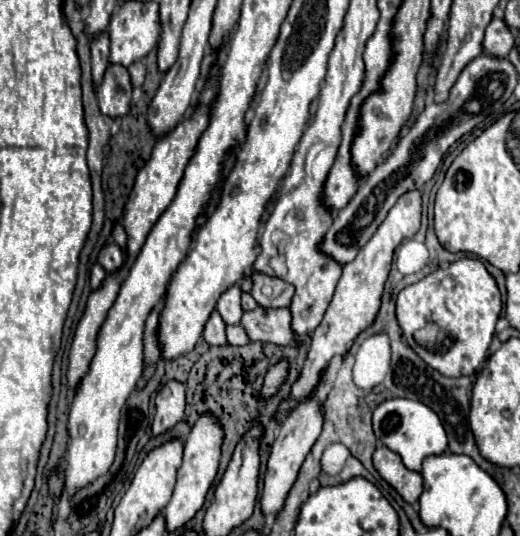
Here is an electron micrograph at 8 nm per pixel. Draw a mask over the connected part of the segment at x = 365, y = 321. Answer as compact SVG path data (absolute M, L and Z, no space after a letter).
M420 190L408 192L404 194L388 212L386 220L380 224L380 228L376 230L376 234L370 238L370 242L358 252L354 262L344 264L342 268L342 276L340 282L336 286L334 298L320 322L320 326L314 330L312 334L312 344L308 350L308 358L298 374L298 378L294 380L292 388L290 388L290 396L278 406L278 410L274 412L274 420L280 422L282 416L288 416L302 400L308 400L314 392L316 386L322 380L324 370L328 368L330 360L334 356L346 356L354 344L354 340L358 338L360 332L364 332L366 328L370 328L376 322L376 316L380 312L380 304L382 304L382 292L384 292L384 282L388 278L390 272L390 264L392 264L392 254L396 250L396 246L414 236L420 228L420 212L422 212L422 198L420 198Z

